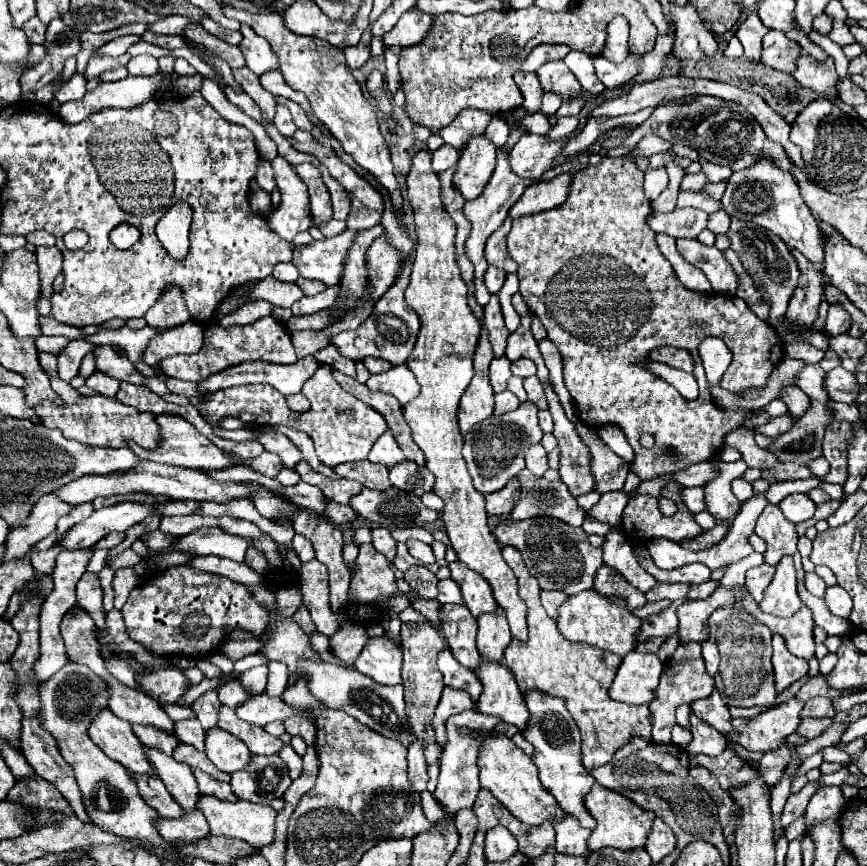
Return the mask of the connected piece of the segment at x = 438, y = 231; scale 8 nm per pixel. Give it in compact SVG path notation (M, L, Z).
M421 151L413 157L413 167L407 177L407 197L411 201L417 227L417 251L411 283L405 291L407 303L421 319L417 343L407 359L407 367L421 385L421 395L403 407L403 415L413 431L415 443L425 453L427 469L435 475L433 493L445 501L441 519L459 561L463 561L469 569L479 571L489 581L495 601L505 609L513 637L525 641L525 601L519 597L515 573L511 573L511 567L507 567L501 557L497 537L487 527L485 495L471 485L471 477L461 455L463 435L457 425L457 407L473 377L473 353L479 339L479 323L467 305L467 285L463 283L455 263L455 223L443 211L439 193L439 179L431 169L431 153Z

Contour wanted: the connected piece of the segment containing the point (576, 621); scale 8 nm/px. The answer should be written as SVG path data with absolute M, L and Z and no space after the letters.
M589 589L573 597L567 597L567 601L559 607L557 627L561 635L569 641L585 641L625 657L629 651L635 649L635 633L641 627L641 619L635 617L623 605L623 601L611 601L609 597L599 597L595 589Z

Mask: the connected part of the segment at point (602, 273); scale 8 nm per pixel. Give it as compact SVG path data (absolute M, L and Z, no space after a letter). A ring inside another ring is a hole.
M603 157L599 165L591 165L591 167L585 167L579 171L579 175L573 177L573 185L571 185L571 193L567 197L567 201L557 207L557 209L551 209L551 211L541 211L541 213L535 213L535 215L527 215L527 217L519 217L519 219L513 219L513 227L507 235L507 251L511 255L511 259L515 263L519 263L519 293L523 295L525 303L529 305L529 309L541 319L541 323L545 325L547 329L547 337L557 345L561 357L563 357L563 379L565 379L565 387L567 391L571 393L571 397L575 399L577 403L577 411L579 411L579 419L591 427L597 427L597 425L607 425L607 423L613 423L613 425L619 425L627 437L627 441L631 443L631 447L635 449L635 461L631 463L631 471L635 471L641 479L653 479L653 477L659 477L659 475L665 475L665 473L673 473L677 469L685 469L693 463L701 463L701 461L707 461L713 457L713 453L723 445L723 439L729 431L733 431L735 427L741 425L743 417L747 411L723 411L719 409L717 405L713 405L713 397L709 393L709 381L705 377L705 371L703 371L703 363L701 363L701 357L699 357L699 343L705 339L705 337L719 337L725 341L725 345L733 351L733 363L731 367L725 371L725 375L721 377L719 385L731 393L743 393L747 389L757 389L757 387L763 387L765 385L765 379L771 375L773 367L783 359L783 345L781 345L781 339L777 335L777 331L761 321L749 307L743 299L739 297L733 297L733 295L717 295L717 293L697 293L697 291L691 291L691 289L685 289L681 285L681 281L677 279L677 275L673 273L671 269L671 263L661 255L659 247L657 247L657 241L655 241L655 233L651 231L651 227L647 225L647 217L651 213L651 201L645 197L643 193L643 173L637 169L635 161L629 159L629 157ZM657 347L681 347L681 349L687 349L693 359L695 359L695 377L699 381L699 399L695 401L687 401L685 397L679 395L679 391L669 385L667 381L661 381L661 377L653 375L651 371L643 369L639 363L639 355L649 355L653 349ZM643 433L651 433L655 437L655 445L651 449L643 447L639 443L639 437ZM675 451L679 453L679 459L675 461L669 453Z

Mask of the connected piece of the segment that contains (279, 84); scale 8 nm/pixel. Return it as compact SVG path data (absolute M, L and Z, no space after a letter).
M269 71L269 73L261 75L261 85L263 85L269 93L273 93L273 95L283 95L283 97L287 97L287 99L299 103L299 105L307 111L307 115L311 115L311 107L309 107L307 97L303 97L303 93L299 93L299 91L293 91L293 89L285 83L285 79L283 79L283 75L281 75L279 71Z

